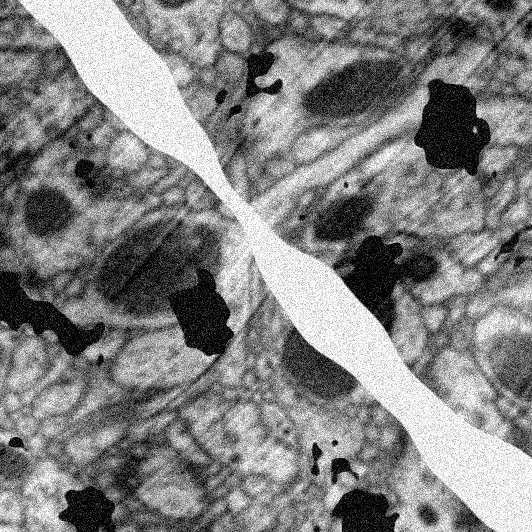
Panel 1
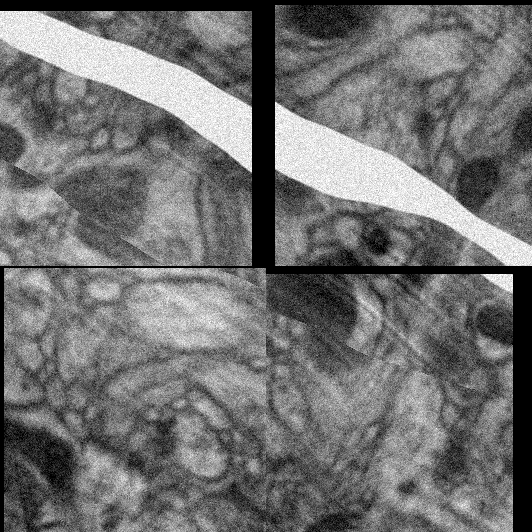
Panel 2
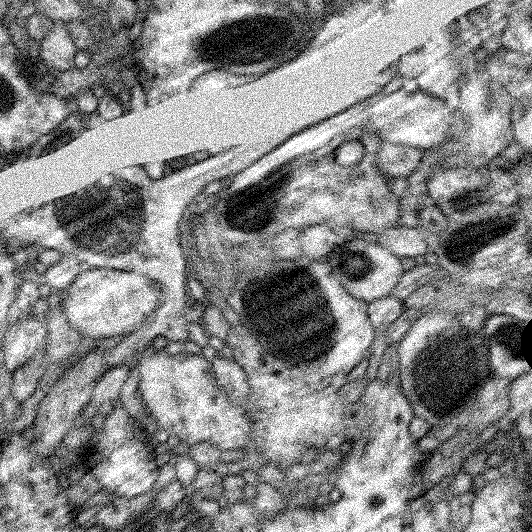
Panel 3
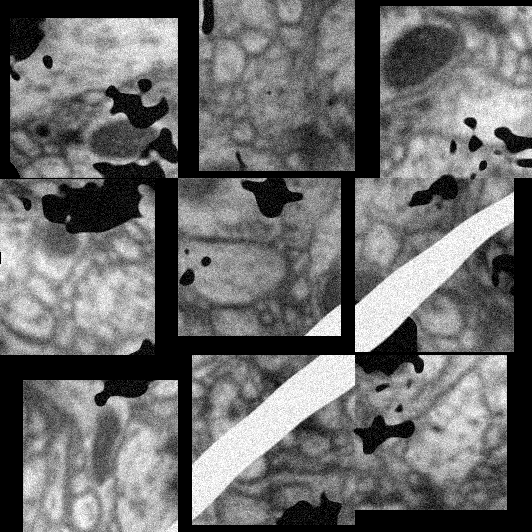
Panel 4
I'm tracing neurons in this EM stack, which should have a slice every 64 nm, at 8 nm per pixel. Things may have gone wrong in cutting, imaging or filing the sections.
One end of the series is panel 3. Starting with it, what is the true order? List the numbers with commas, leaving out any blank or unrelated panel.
3, 1, 2, 4

